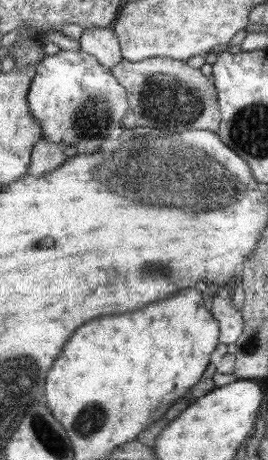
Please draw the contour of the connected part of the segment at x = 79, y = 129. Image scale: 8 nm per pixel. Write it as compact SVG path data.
M60 50L54 55L46 55L42 61L39 61L35 66L34 82L31 82L30 92L27 94L27 102L30 103L31 115L41 123L42 139L47 139L47 141L53 143L63 143L65 145L77 144L81 138L97 138L97 136L99 136L99 142L93 142L93 144L101 143L101 138L105 141L119 138L124 131L123 128L121 128L122 125L117 122L123 120L127 109L130 108L130 100L126 87L119 83L118 79L111 74L110 69L104 67L94 55L87 54L86 51L81 50Z

